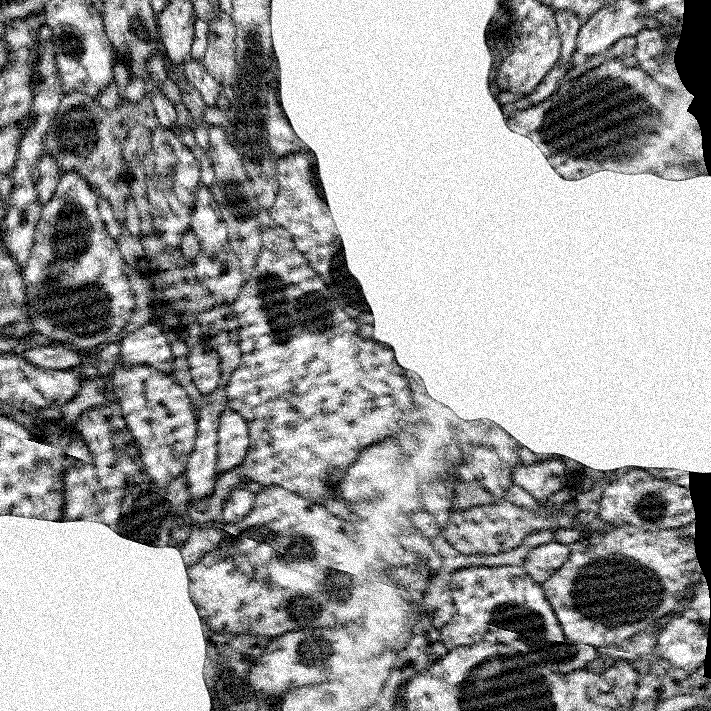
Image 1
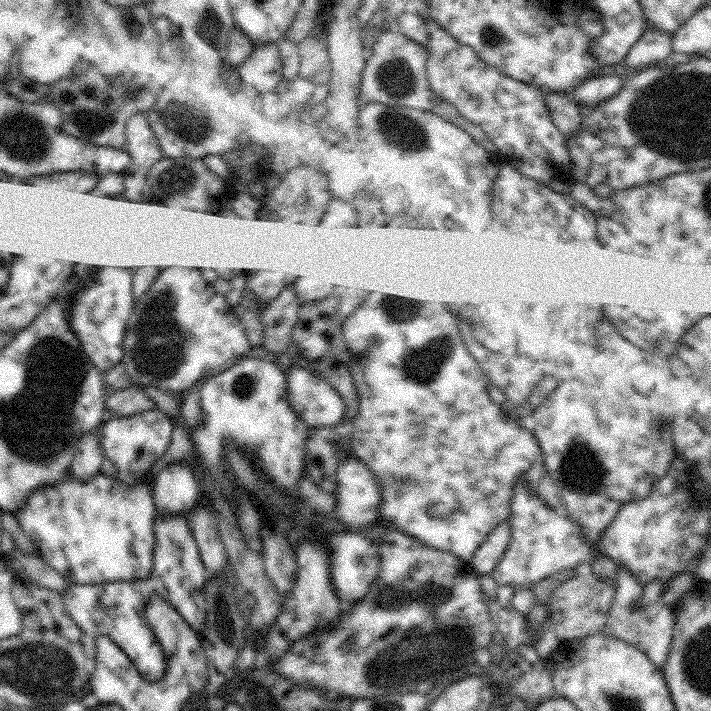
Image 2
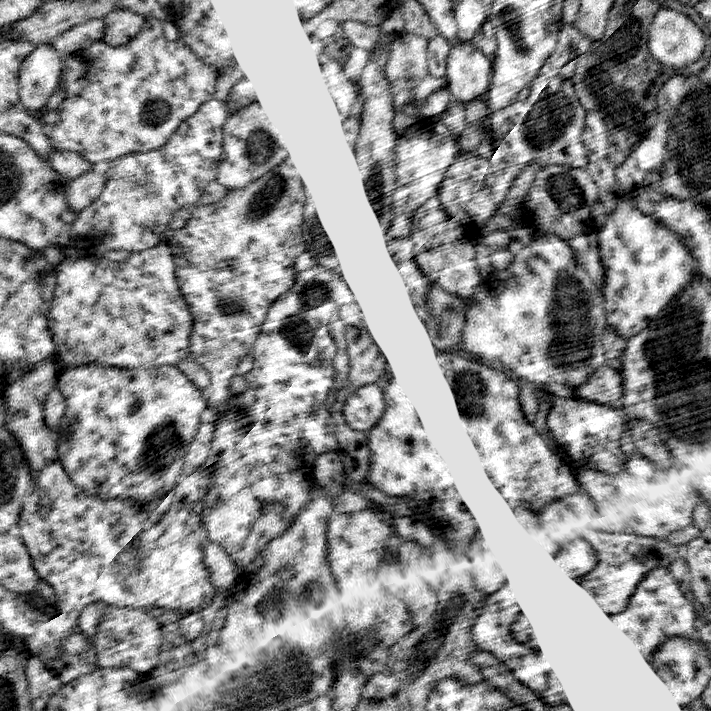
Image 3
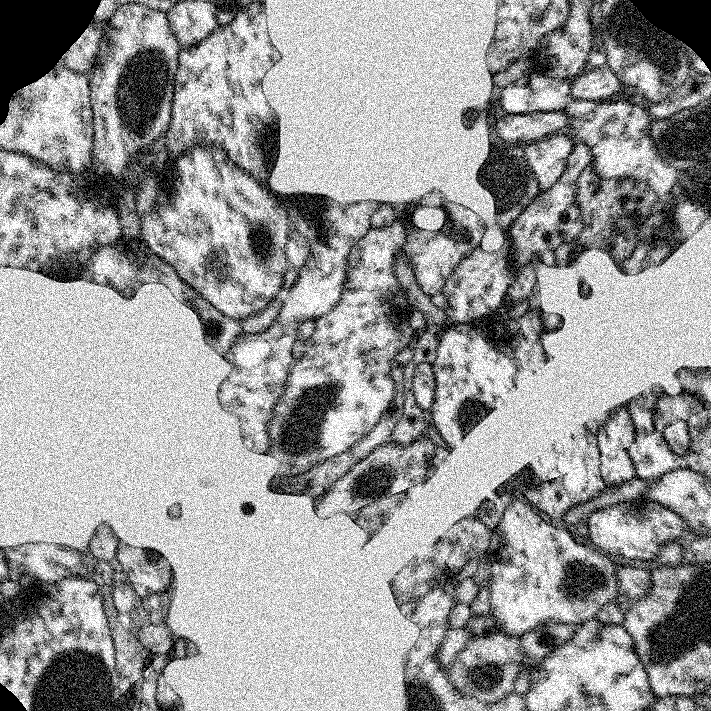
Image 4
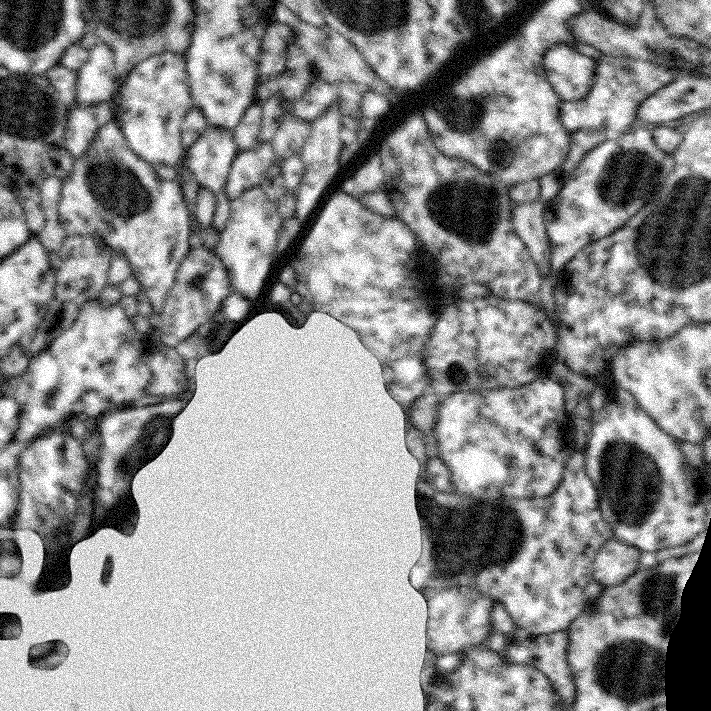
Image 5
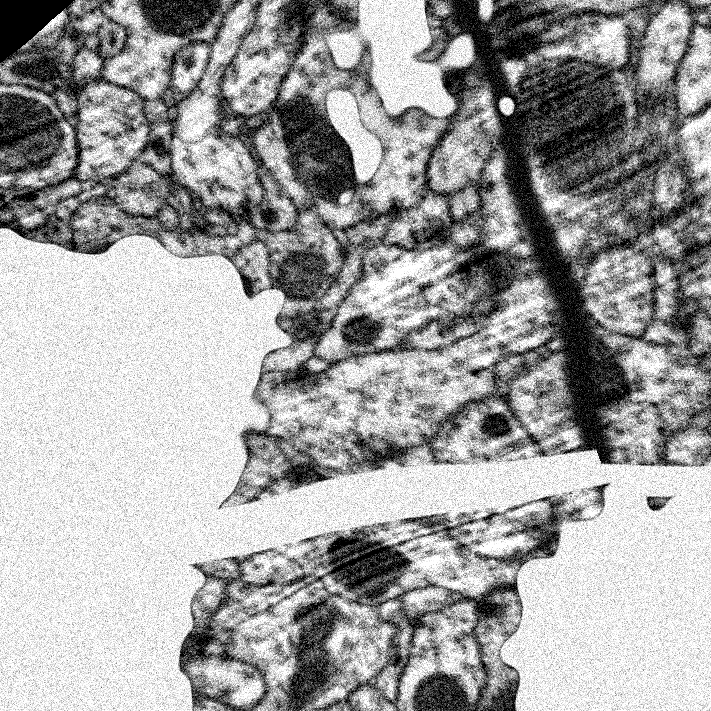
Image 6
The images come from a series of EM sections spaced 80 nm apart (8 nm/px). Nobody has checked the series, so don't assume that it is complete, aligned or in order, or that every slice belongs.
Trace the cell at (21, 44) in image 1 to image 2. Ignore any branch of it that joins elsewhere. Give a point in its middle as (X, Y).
(22, 138)

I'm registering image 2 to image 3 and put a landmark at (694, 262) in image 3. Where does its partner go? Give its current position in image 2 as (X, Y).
(41, 305)

